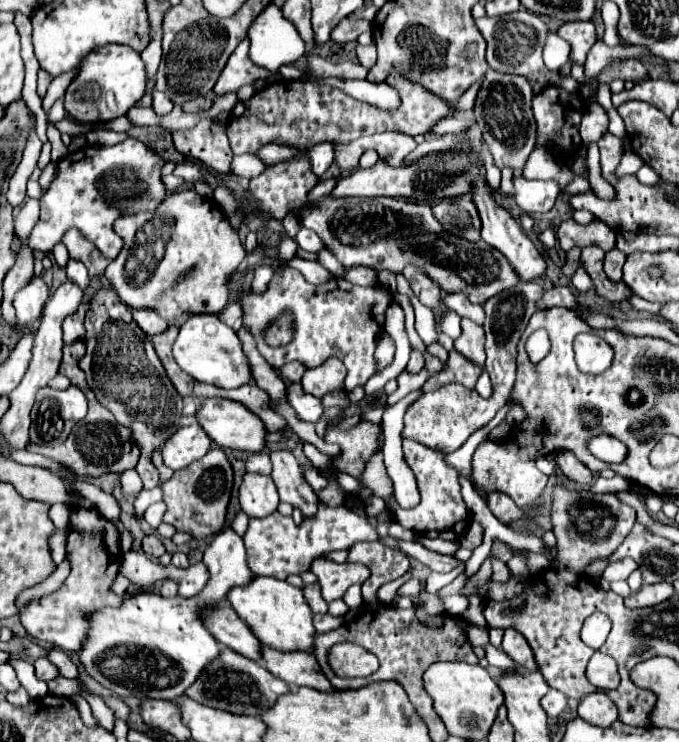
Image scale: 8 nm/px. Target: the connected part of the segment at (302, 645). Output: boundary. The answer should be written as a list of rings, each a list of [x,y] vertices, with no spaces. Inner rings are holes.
[[[253,577],[251,583],[233,587],[227,595],[227,601],[237,611],[237,615],[249,625],[253,635],[263,643],[279,651],[309,651],[313,649],[313,613],[303,599],[299,587],[289,585],[287,581],[271,577]]]

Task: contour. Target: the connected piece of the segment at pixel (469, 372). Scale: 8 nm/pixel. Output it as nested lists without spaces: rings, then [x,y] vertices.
[[[453,349],[453,351],[449,351],[449,359],[447,359],[447,369],[445,369],[445,373],[439,373],[439,375],[431,377],[431,379],[423,385],[422,391],[424,393],[435,391],[435,389],[439,389],[441,385],[451,383],[451,381],[461,383],[461,385],[473,389],[477,377],[481,375],[481,371],[483,371],[481,367],[475,367],[475,363],[471,363],[469,359],[465,359],[463,355],[459,355],[459,353]]]

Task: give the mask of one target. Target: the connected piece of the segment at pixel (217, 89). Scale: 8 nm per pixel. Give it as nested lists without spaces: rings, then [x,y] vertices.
[[[243,39],[243,43],[239,43],[239,47],[229,57],[223,73],[219,75],[219,79],[213,87],[213,93],[221,95],[221,93],[237,91],[239,87],[249,85],[259,77],[273,77],[275,79],[277,75],[269,73],[265,67],[251,63],[251,59],[249,59],[249,39]]]

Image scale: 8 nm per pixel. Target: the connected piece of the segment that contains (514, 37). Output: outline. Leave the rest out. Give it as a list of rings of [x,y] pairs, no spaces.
[[[519,9],[511,15],[483,17],[483,19],[477,19],[475,23],[487,43],[487,63],[491,69],[501,71],[501,73],[523,75],[529,81],[537,81],[541,85],[547,85],[549,81],[553,83],[555,75],[553,73],[549,75],[549,69],[543,65],[543,59],[541,59],[541,51],[543,51],[549,27],[539,15]]]

